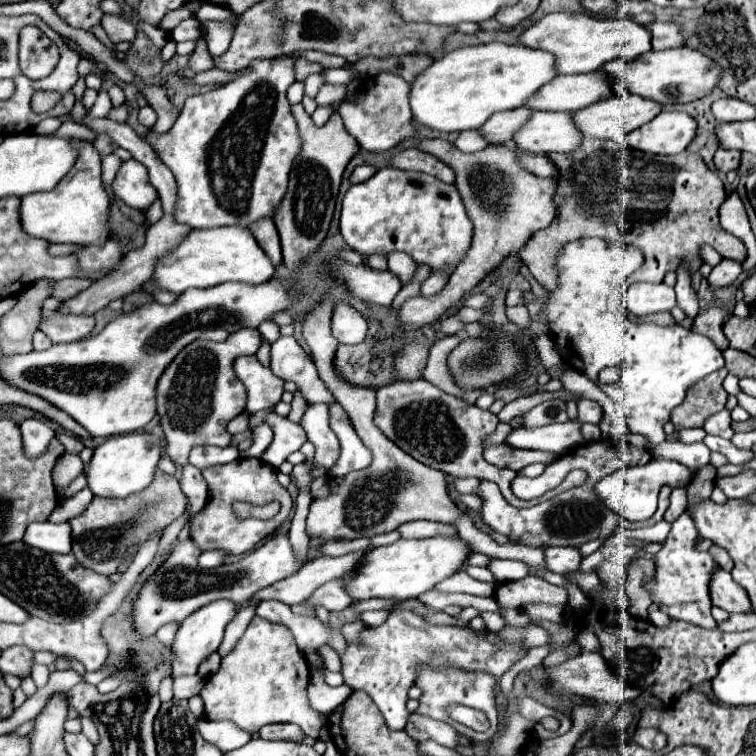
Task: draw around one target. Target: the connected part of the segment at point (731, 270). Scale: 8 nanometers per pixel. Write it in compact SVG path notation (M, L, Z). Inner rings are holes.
M723 258L713 270L711 270L711 274L709 274L709 282L713 284L713 286L727 286L729 282L733 282L739 274L741 274L741 268L739 268L741 264L739 262L735 262L735 260L731 260L731 258Z

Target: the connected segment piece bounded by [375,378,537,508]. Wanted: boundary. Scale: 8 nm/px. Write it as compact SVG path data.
M427 380L415 382L393 382L377 390L377 410L375 410L375 426L395 442L403 452L423 462L425 466L437 468L453 478L469 478L477 476L483 480L491 480L499 486L503 498L515 508L527 508L537 504L535 500L525 502L511 494L509 480L513 480L513 470L503 470L491 466L483 458L481 438L491 434L497 426L497 416L493 412L479 410L473 404L457 400Z

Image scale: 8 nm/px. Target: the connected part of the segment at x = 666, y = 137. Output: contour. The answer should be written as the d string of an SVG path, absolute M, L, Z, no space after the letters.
M663 110L653 120L625 136L625 146L647 154L677 154L695 136L697 122L687 112Z

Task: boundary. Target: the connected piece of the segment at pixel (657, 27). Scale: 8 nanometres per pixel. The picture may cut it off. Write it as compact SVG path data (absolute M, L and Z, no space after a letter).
M653 22L645 26L651 34L653 50L667 50L681 46L681 32L677 32L677 24L673 22Z

